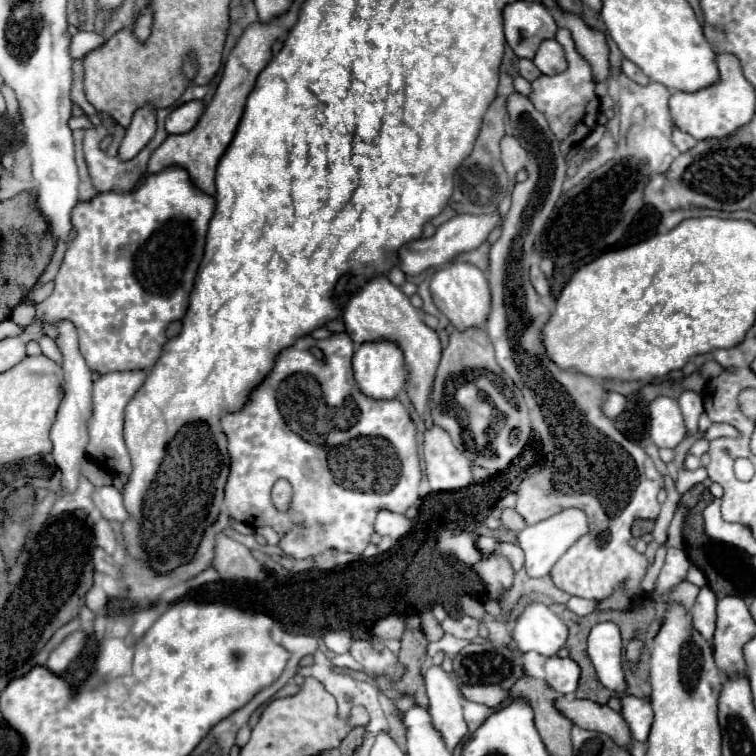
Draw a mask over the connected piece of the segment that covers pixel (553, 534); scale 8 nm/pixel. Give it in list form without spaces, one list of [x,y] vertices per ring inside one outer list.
[[[564,509],[546,521],[540,521],[536,525],[526,527],[524,531],[518,533],[518,545],[526,555],[526,573],[530,577],[548,575],[552,565],[562,557],[562,553],[586,533],[588,533],[588,521],[580,509]]]

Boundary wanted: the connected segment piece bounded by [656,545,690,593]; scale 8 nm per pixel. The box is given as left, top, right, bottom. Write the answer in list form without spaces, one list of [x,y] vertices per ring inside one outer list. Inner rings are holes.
[[[668,545],[666,561],[664,561],[664,567],[660,571],[660,577],[656,581],[656,589],[660,593],[668,593],[674,585],[678,585],[680,581],[684,581],[688,567],[690,567],[690,561],[688,561],[686,553]]]

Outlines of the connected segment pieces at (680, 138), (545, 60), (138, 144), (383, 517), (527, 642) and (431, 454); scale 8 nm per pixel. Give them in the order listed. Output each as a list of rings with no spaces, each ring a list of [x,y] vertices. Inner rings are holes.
[[[674,127],[674,143],[676,143],[676,147],[680,151],[688,151],[688,149],[692,149],[696,145],[696,139],[690,137],[688,133],[682,133],[678,127]]]
[[[546,39],[542,41],[540,49],[534,55],[534,65],[544,73],[544,75],[558,75],[566,71],[566,53],[562,45],[558,45],[556,39]]]
[[[146,103],[134,113],[132,123],[126,129],[126,135],[124,135],[120,151],[118,151],[120,159],[124,159],[124,161],[132,159],[152,139],[154,131],[156,131],[156,105]]]
[[[380,511],[376,517],[376,533],[378,535],[388,535],[392,539],[400,539],[404,535],[408,535],[414,527],[414,521],[400,515],[400,513],[392,513],[392,511]]]
[[[532,601],[526,605],[518,617],[512,639],[520,651],[536,651],[540,655],[552,657],[568,639],[568,627],[562,619],[550,611],[548,605]]]
[[[440,427],[424,433],[424,461],[434,491],[456,491],[472,483],[472,463],[454,447],[450,435]]]

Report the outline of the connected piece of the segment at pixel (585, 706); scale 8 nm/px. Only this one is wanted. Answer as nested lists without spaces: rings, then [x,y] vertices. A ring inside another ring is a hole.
[[[558,697],[558,699],[556,699],[556,707],[558,707],[574,725],[578,725],[578,727],[582,727],[582,729],[606,733],[606,735],[608,735],[618,747],[622,747],[622,749],[628,749],[628,747],[630,747],[632,733],[630,733],[628,723],[624,721],[624,717],[622,717],[618,711],[612,711],[608,705],[598,705],[598,703],[588,701],[588,699],[572,699],[572,701],[568,701],[566,697]]]

